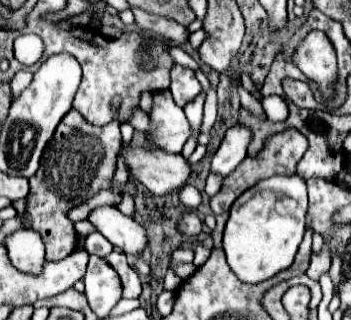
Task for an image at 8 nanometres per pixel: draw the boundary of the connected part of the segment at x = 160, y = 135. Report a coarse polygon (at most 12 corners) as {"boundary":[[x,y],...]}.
{"boundary":[[169,90],[153,92],[147,140],[181,154],[191,136]]}

